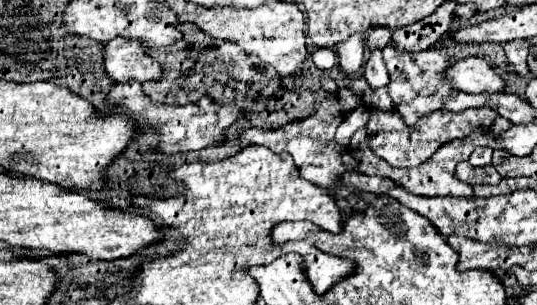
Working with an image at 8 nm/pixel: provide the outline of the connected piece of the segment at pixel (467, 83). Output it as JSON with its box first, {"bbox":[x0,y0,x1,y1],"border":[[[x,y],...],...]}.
{"bbox":[444,57,504,93],"border":[[[468,57],[454,61],[446,69],[444,79],[458,91],[466,93],[500,93],[504,91],[504,79],[482,59],[482,57]]]}

